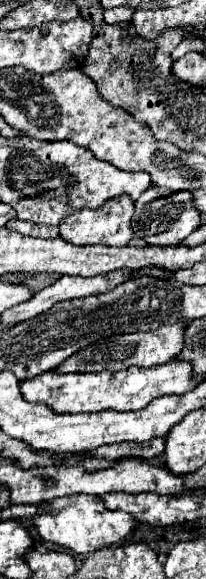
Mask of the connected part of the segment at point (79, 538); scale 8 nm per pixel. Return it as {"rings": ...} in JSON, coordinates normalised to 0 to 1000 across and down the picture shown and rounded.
{"rings":[[[340,855],[194,872],[214,886],[194,886],[194,893],[165,893],[165,907],[184,910],[194,927],[379,959],[437,959],[495,945],[583,941],[680,907],[680,900],[660,900],[631,886],[505,879],[505,872],[485,872],[485,865],[447,855]]]}

